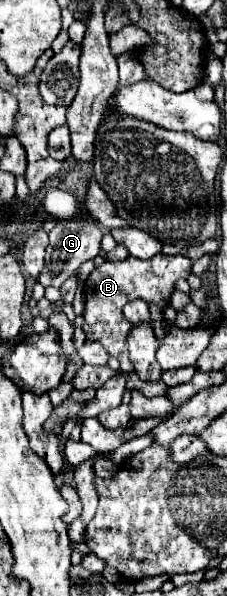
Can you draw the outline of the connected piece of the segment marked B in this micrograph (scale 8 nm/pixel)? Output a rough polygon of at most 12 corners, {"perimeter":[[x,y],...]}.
{"perimeter":[[185,255],[127,257],[85,281],[85,333],[125,367],[125,301],[167,307]]}

